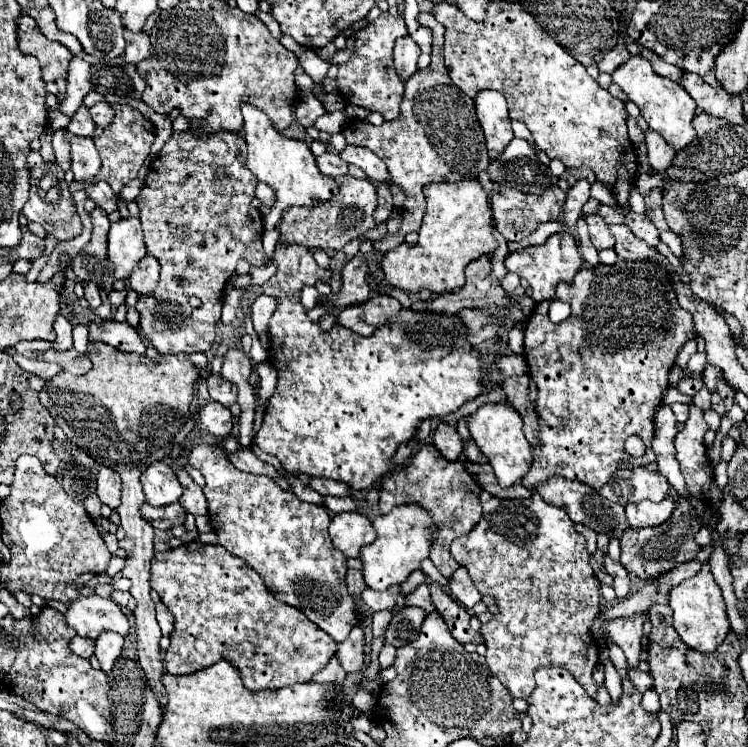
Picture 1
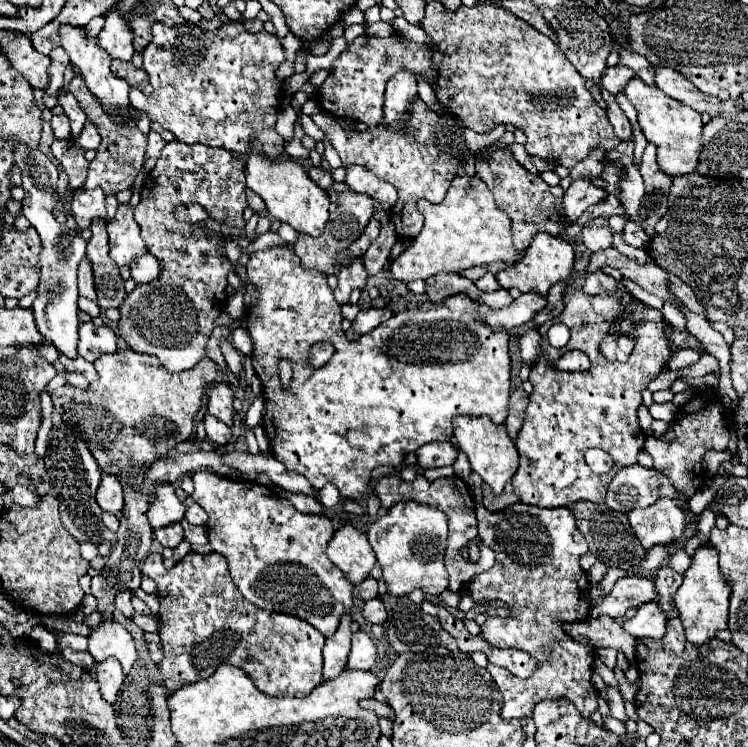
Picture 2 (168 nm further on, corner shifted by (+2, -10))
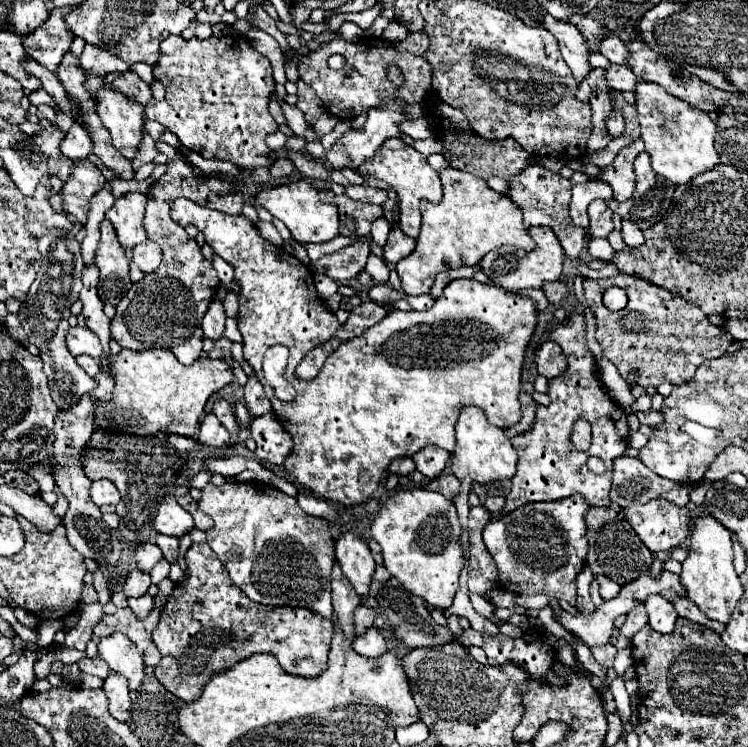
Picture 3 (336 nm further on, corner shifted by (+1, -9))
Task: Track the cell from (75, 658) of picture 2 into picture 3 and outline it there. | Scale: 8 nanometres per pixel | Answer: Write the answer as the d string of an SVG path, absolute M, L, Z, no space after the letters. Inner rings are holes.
M98 656L96 658L82 658L82 660L78 660L78 668L82 672L86 672L86 674L96 674L102 680L106 678L106 672L108 672L106 662L102 658L98 658Z

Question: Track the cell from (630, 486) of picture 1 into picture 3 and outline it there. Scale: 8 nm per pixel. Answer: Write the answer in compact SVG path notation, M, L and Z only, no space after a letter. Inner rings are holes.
M630 456L614 458L612 474L614 478L610 498L622 508L632 504L646 504L652 498L666 498L676 506L686 506L690 502L684 484L664 480L662 476L646 468L638 458Z

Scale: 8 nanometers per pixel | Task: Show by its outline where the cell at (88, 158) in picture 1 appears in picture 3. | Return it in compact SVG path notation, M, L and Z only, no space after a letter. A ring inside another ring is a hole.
M56 158L56 160L50 160L48 162L48 176L58 176L62 182L70 176L70 170L76 162L70 162L68 158Z

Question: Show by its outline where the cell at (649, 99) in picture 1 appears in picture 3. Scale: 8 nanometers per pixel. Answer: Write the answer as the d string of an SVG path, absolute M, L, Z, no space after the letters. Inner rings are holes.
M638 82L636 86L636 112L640 122L640 138L646 144L646 152L652 160L652 170L672 184L686 184L694 176L712 170L720 164L720 156L714 148L716 124L706 112L690 106L688 102L668 94L658 84Z

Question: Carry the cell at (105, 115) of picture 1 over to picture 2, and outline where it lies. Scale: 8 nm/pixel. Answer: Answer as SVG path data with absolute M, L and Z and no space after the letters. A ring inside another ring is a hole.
M89 119L85 121L85 127L83 127L77 143L81 143L81 147L85 147L85 151L87 149L97 149L101 145L101 137L97 135L97 129Z

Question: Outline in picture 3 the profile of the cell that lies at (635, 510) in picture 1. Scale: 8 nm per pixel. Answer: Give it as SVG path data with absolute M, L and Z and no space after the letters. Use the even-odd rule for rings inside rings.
M664 498L648 504L632 504L624 508L626 520L652 552L668 552L686 542L690 530L690 512Z

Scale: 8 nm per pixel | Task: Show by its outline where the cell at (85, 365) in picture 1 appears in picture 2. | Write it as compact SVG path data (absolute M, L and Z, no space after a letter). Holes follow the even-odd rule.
M60 354L59 360L68 372L83 375L87 381L89 381L89 383L93 383L93 381L97 381L99 378L93 363L85 361L85 359L83 359L81 356L77 356L75 359L70 359L65 355Z

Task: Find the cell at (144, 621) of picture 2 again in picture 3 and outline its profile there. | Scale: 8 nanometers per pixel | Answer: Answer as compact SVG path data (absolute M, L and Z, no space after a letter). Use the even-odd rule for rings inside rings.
M144 594L142 598L132 598L132 600L128 600L128 604L130 604L130 608L142 618L146 612L150 612L150 610L154 608L154 598L152 598L150 594Z

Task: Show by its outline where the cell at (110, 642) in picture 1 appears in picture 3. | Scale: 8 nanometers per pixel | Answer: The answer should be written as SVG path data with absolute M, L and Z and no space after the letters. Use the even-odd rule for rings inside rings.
M110 672L110 676L104 680L102 688L110 700L110 714L118 722L128 722L130 710L132 710L132 700L130 700L130 690L128 690L126 678Z

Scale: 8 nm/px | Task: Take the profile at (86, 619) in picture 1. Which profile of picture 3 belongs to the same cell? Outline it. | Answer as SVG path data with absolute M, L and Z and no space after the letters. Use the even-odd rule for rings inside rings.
M112 634L108 638L102 638L98 644L98 652L108 662L112 672L118 672L128 678L128 688L132 692L142 686L144 678L142 656L124 634Z

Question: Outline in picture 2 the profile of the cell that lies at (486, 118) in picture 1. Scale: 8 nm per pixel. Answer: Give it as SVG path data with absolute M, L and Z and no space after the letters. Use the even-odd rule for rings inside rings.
M501 145L489 153L489 157L483 155L483 151L475 153L475 169L477 175L487 183L491 189L495 203L501 211L505 211L511 219L511 233L513 233L513 245L517 251L525 251L533 237L539 231L561 235L567 227L565 211L563 211L563 189L547 185L541 177L529 173L525 167L521 167L513 153L507 149L507 145Z

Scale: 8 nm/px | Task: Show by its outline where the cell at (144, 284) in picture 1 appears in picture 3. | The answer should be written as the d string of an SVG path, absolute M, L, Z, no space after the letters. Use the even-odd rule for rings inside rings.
M146 240L138 246L134 246L134 256L132 260L144 270L144 272L154 272L160 262L162 262L162 252L160 252L160 246L152 240Z

